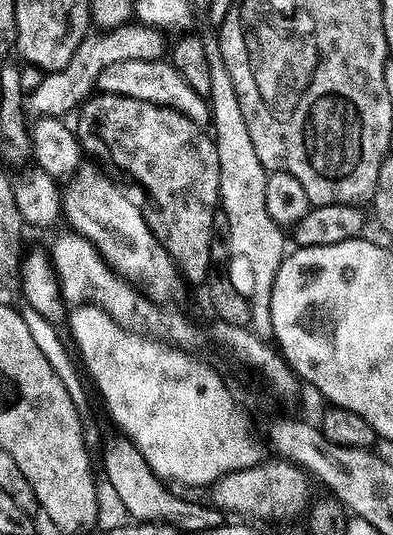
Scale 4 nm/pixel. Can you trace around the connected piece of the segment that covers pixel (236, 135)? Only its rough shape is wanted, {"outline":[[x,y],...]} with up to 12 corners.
{"outline":[[218,38],[203,40],[228,225],[226,272],[273,336],[283,228]]}

